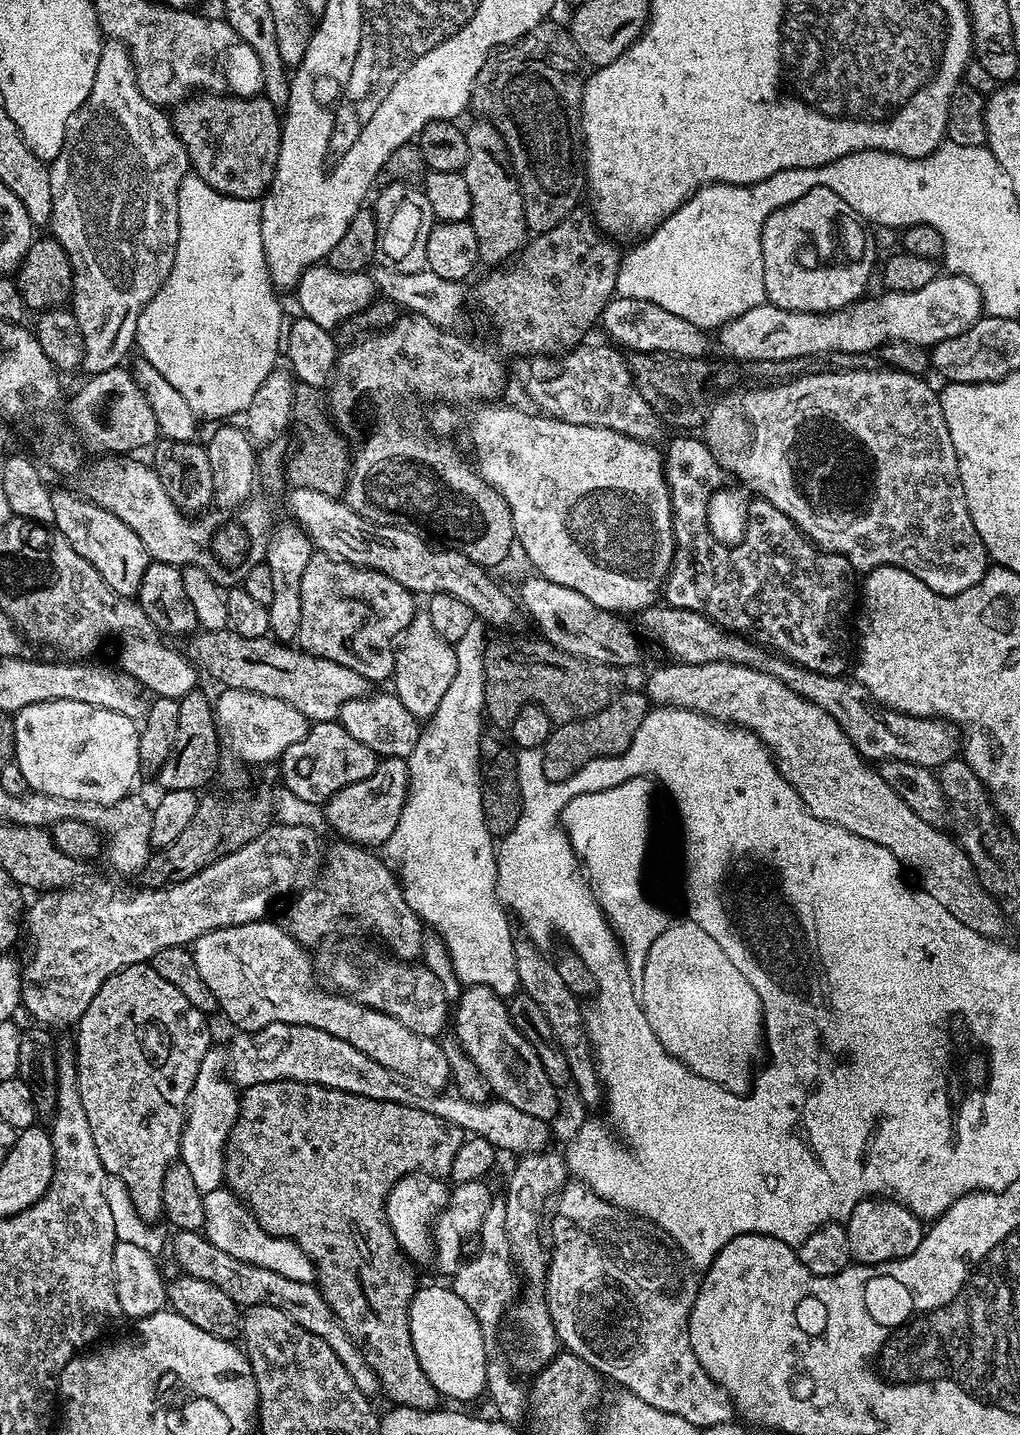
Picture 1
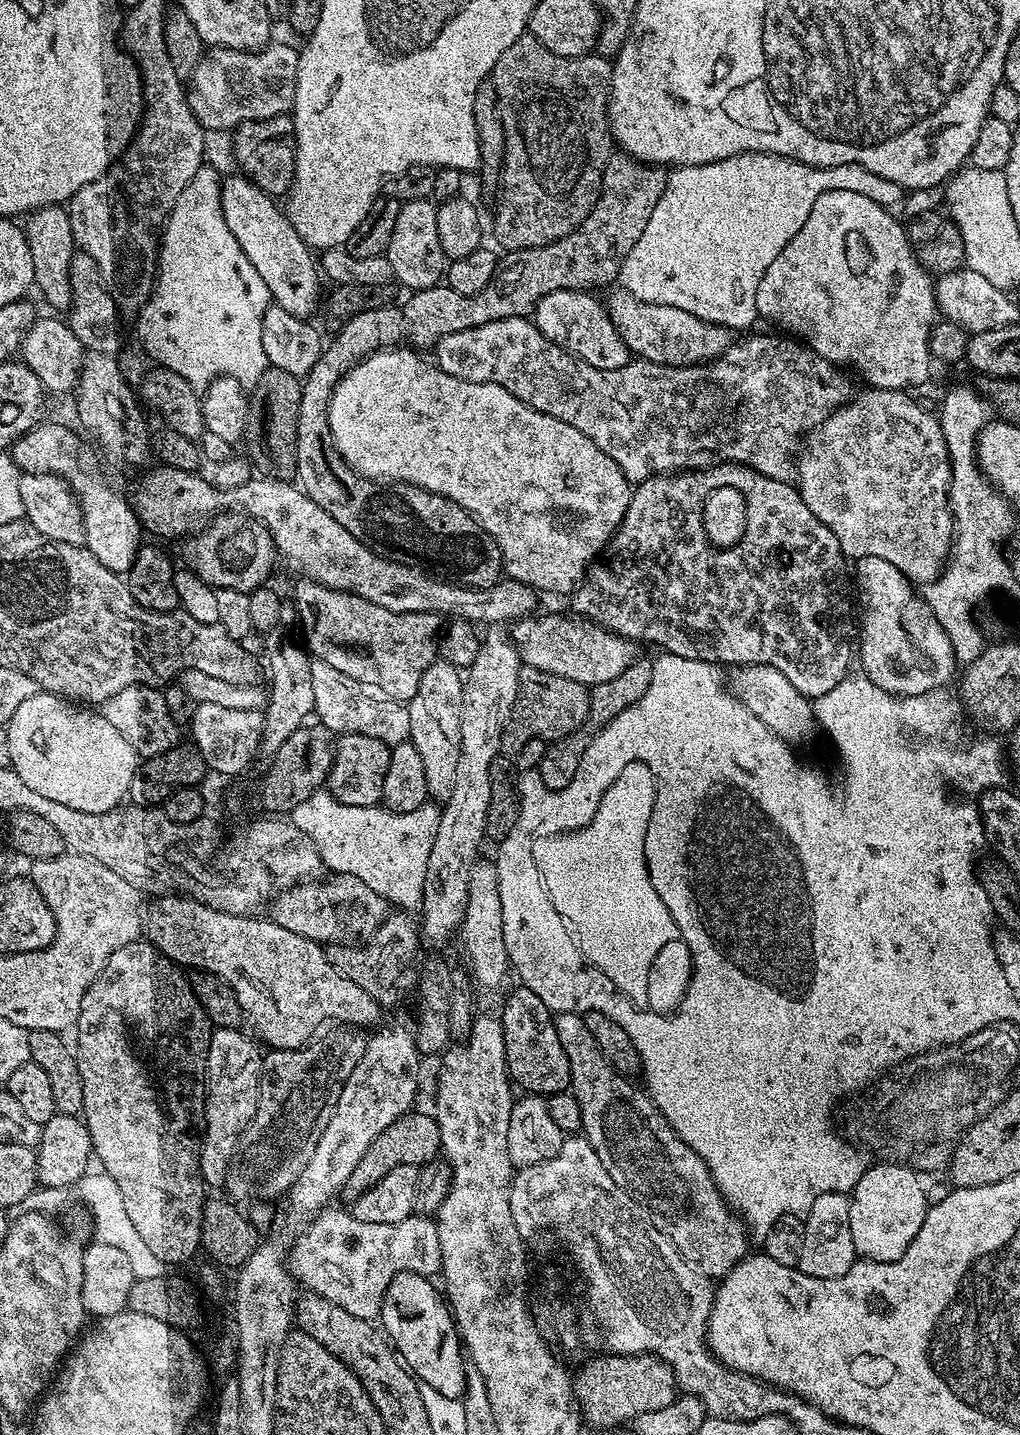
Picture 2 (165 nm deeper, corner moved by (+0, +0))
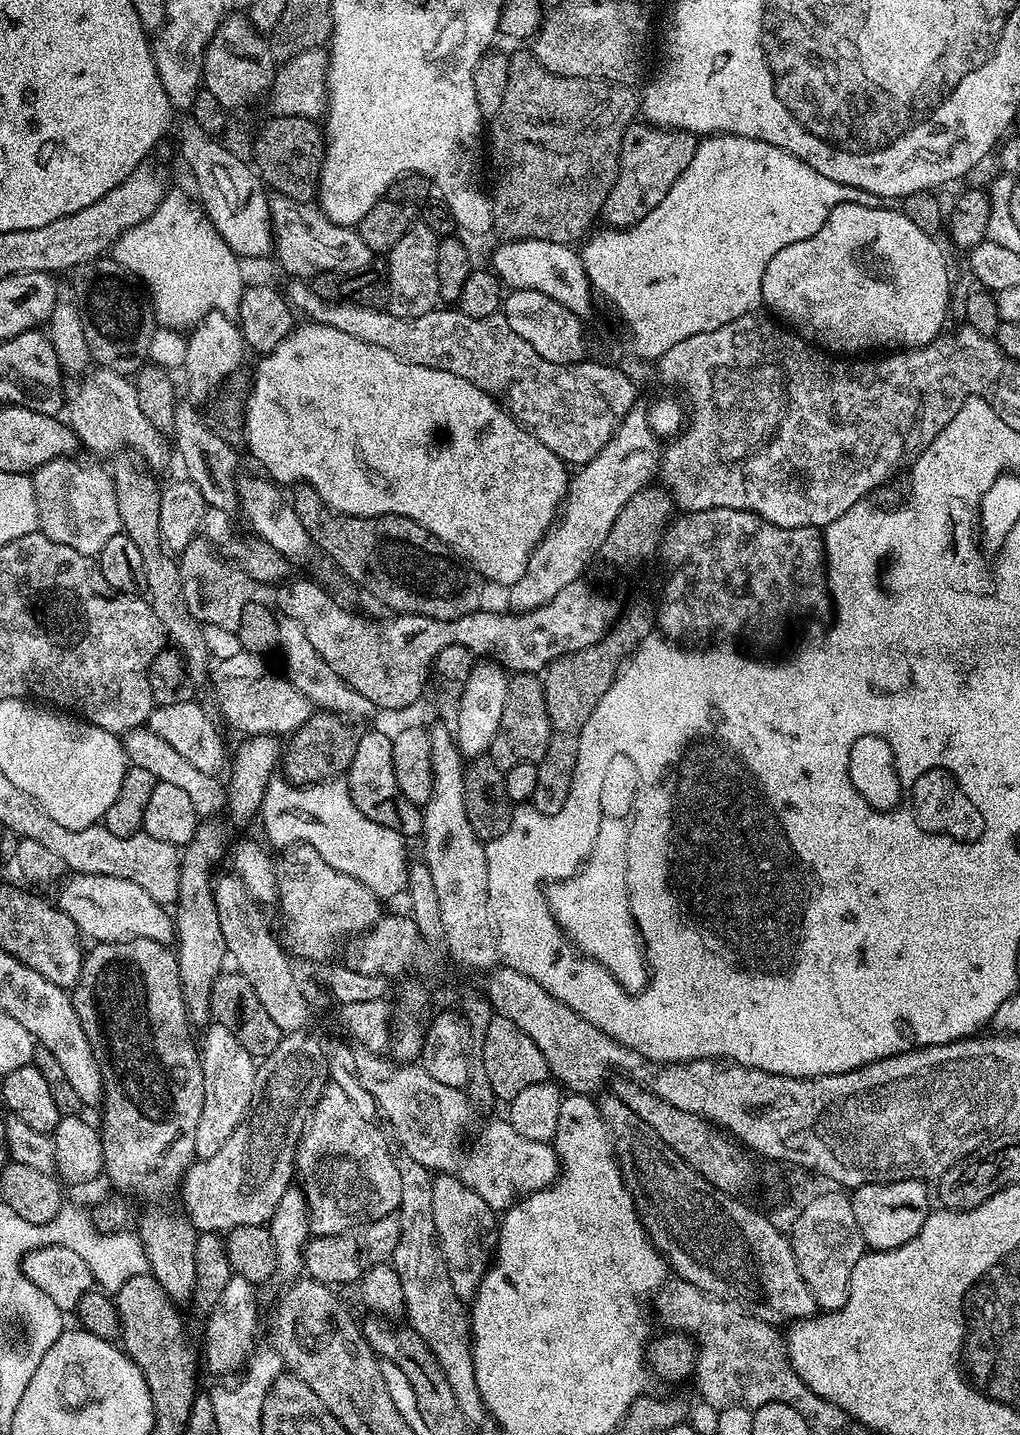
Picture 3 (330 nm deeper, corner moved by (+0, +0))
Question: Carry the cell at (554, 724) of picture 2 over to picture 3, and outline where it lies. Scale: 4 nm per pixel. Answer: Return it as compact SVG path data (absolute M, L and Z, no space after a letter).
M516 674L511 677L508 697L497 733L494 734L490 759L502 769L518 766L519 763L539 762L553 739L550 709L544 700L544 686L536 674Z

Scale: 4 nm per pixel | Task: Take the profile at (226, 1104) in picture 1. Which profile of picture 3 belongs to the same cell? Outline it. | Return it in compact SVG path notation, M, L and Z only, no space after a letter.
M212 1022L207 1025L208 1033L204 1036L204 1044L200 1048L200 1065L204 1075L204 1097L202 1098L202 1118L198 1118L198 1130L194 1134L194 1150L196 1160L214 1158L226 1138L234 1134L239 1124L244 1122L252 1099L256 1093L257 1061L238 1042L238 1038L230 1030L226 1030L223 1022Z

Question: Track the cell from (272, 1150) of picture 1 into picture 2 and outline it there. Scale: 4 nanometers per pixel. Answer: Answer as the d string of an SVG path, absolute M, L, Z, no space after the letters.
M413 1110L407 1116L400 1116L393 1124L386 1126L386 1130L382 1130L382 1134L378 1134L378 1138L374 1138L374 1142L368 1147L366 1154L362 1154L362 1162L358 1162L358 1166L354 1166L354 1174L350 1174L346 1185L347 1191L349 1193L352 1191L352 1194L362 1193L368 1188L374 1187L384 1175L388 1175L395 1167L403 1164L428 1166L440 1155L440 1131L436 1125L435 1115L428 1113L427 1116L424 1112Z

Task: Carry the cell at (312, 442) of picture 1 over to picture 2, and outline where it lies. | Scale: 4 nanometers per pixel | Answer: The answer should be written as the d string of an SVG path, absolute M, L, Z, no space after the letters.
M269 365L252 390L242 444L246 446L245 455L259 477L274 480L289 480L295 477L296 422L301 406L302 388L303 383L299 377Z

